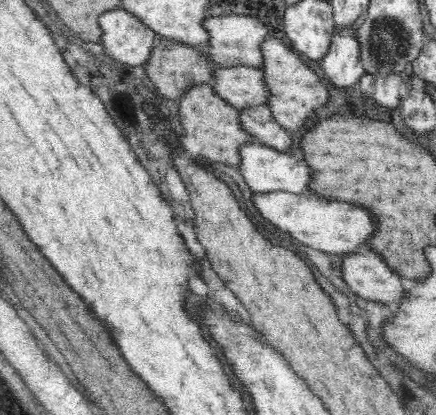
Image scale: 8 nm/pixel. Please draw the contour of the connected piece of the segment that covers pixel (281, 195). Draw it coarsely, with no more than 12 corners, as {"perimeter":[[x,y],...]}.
{"perimeter":[[313,194],[252,196],[276,230],[322,252],[365,249],[364,208]]}

